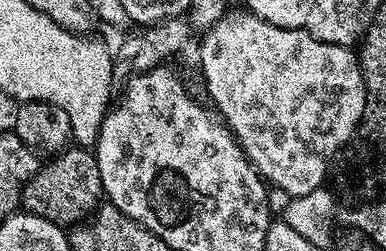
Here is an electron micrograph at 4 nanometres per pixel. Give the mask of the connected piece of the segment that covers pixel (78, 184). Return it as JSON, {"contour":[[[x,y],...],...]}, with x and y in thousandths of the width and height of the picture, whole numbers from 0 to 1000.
{"contour":[[[184,578],[148,606],[132,633],[140,637],[122,665],[119,653],[101,661],[88,701],[60,729],[54,821],[88,857],[135,880],[150,904],[181,912],[215,884],[267,789],[254,625],[241,598]]]}

